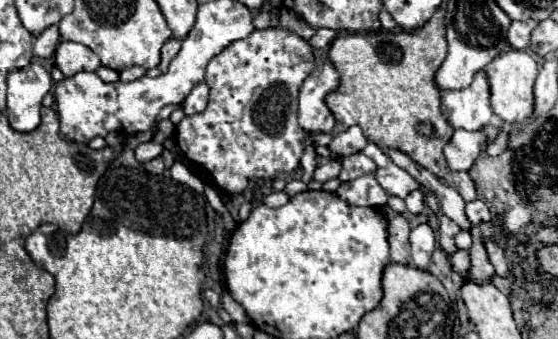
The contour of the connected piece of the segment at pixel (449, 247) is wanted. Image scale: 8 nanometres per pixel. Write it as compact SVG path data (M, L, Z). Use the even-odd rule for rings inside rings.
M441 215L439 217L439 245L443 247L443 251L447 253L447 255L453 255L455 251L457 251L457 247L455 247L455 235L459 233L461 229L459 229L459 225L455 225L455 221L451 221L449 217L445 217L445 215Z

